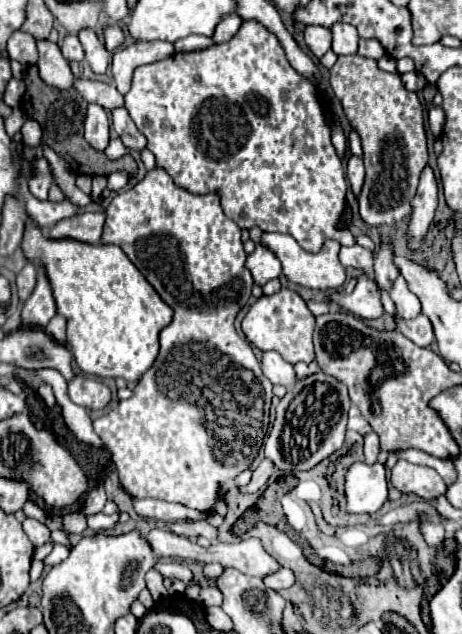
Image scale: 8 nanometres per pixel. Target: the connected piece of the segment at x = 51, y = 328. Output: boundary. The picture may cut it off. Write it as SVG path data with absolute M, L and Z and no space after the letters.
M59 314L55 318L51 318L51 322L47 324L45 332L49 332L49 336L53 336L53 340L57 340L57 344L65 344L65 318L61 318Z

